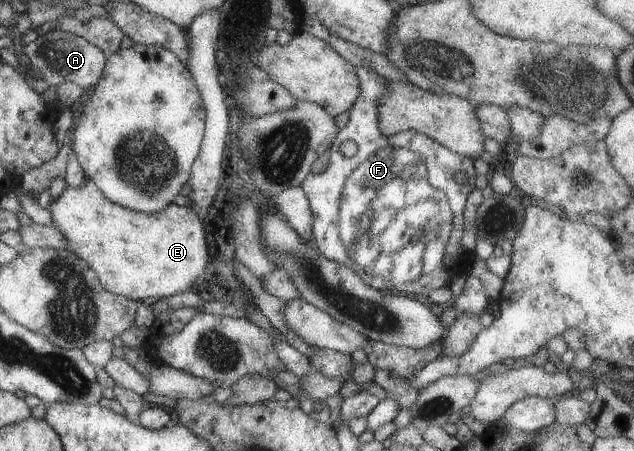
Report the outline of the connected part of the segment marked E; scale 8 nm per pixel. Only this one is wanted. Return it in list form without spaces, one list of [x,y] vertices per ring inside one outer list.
[[[86,179],[76,188],[65,186],[56,199],[48,202],[46,210],[50,213],[52,226],[62,233],[67,250],[82,259],[96,273],[102,288],[135,302],[148,296],[162,299],[190,290],[211,259],[204,240],[202,216],[198,216],[192,208],[172,202],[156,212],[136,212],[110,203],[94,183]]]

